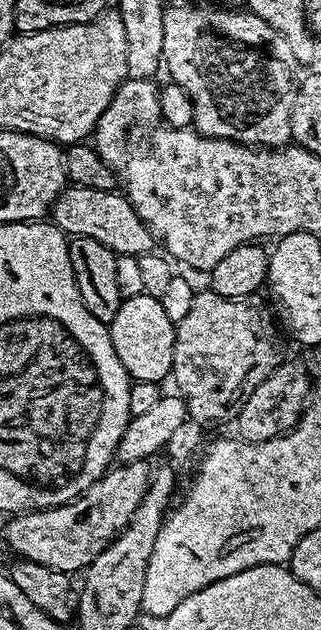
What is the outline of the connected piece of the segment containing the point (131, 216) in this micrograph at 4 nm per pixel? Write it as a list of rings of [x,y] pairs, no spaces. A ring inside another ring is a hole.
[[[82,185],[66,188],[57,196],[51,210],[51,218],[58,230],[70,238],[86,237],[95,239],[95,243],[103,243],[118,255],[126,253],[130,259],[154,248],[155,238],[139,219],[139,215],[131,207],[131,203],[120,192],[111,189],[92,189]]]

